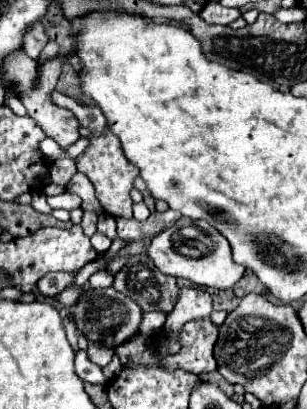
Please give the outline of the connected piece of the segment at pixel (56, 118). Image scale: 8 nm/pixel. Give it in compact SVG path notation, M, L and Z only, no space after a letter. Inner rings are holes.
M56 57L40 65L40 79L32 91L24 93L22 105L48 137L52 137L58 145L68 147L80 137L80 133L76 117L68 109L54 105L50 99L58 75L60 75L60 61Z

